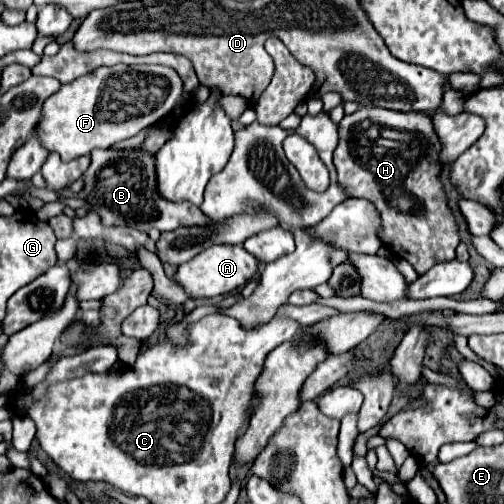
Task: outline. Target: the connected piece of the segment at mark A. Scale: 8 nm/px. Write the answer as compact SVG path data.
M212 245L204 249L204 253L196 255L192 261L186 261L178 267L174 281L180 281L192 297L216 297L226 295L234 289L242 289L260 269L260 259L248 253L242 245Z

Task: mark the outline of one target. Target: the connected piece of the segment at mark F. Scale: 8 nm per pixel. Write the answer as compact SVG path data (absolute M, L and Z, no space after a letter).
M112 65L112 67L98 67L92 73L86 73L72 83L60 87L58 93L50 95L42 107L42 121L36 131L40 139L44 139L44 147L50 151L60 153L64 161L90 155L92 149L108 149L124 139L134 137L144 127L150 127L170 115L174 107L178 107L184 99L184 83L176 71L166 65Z

